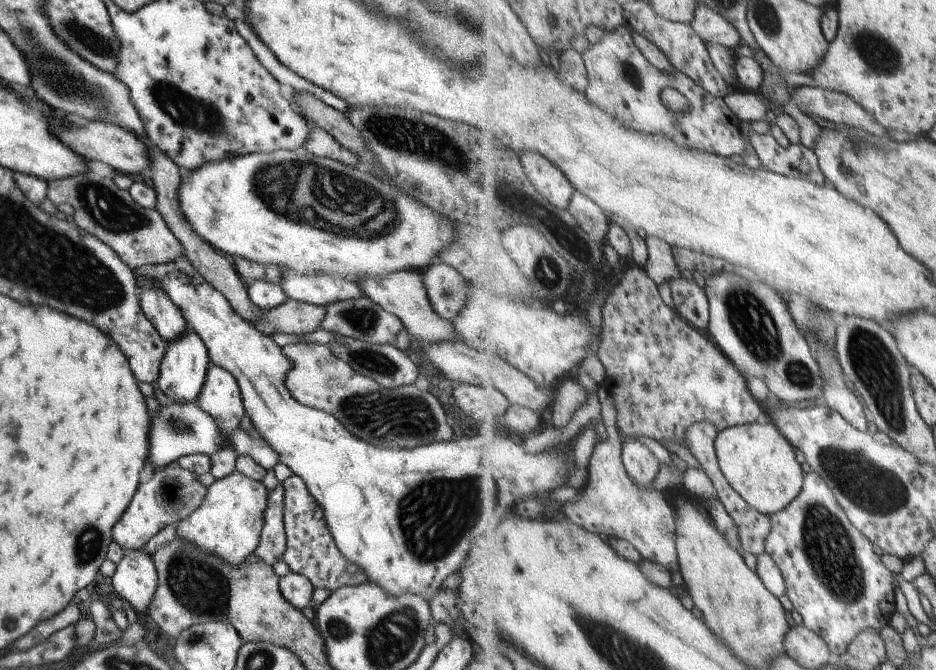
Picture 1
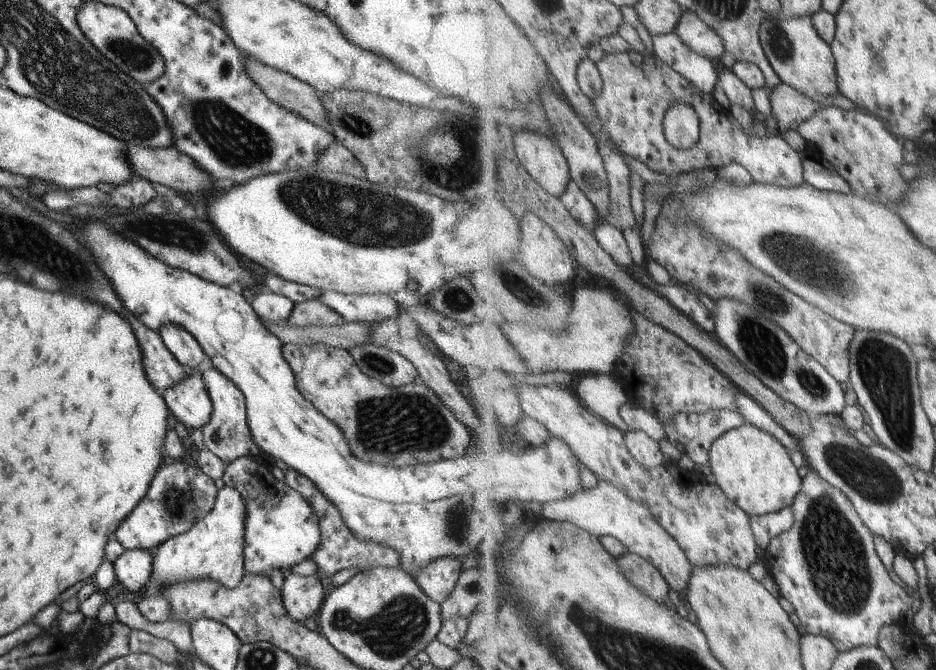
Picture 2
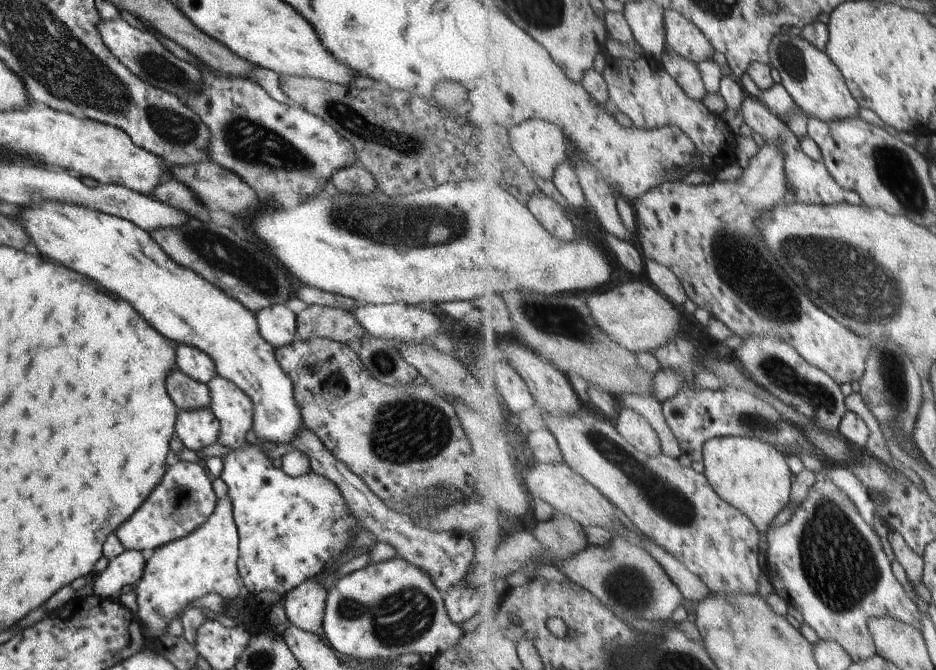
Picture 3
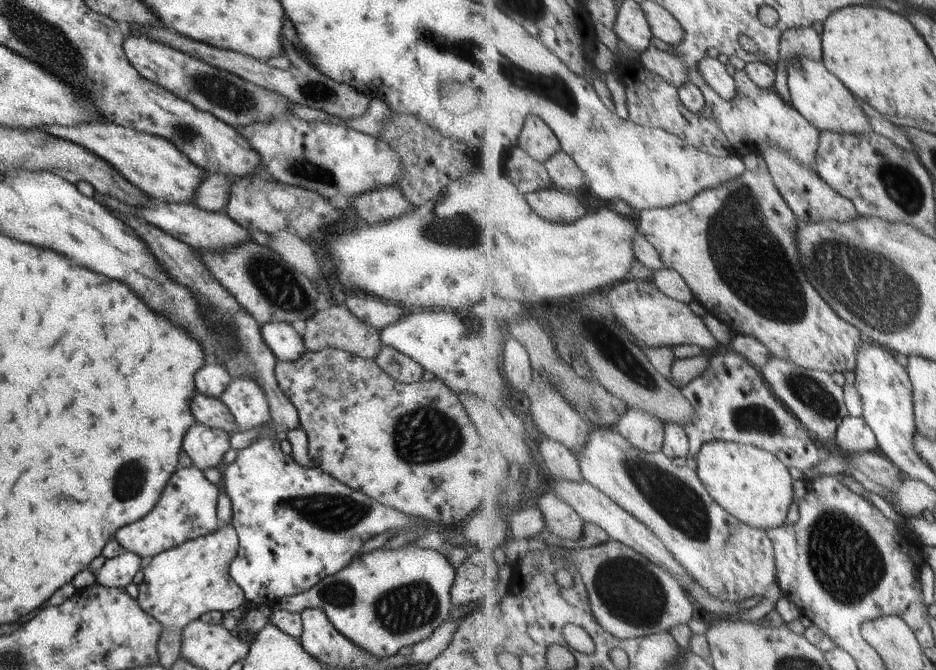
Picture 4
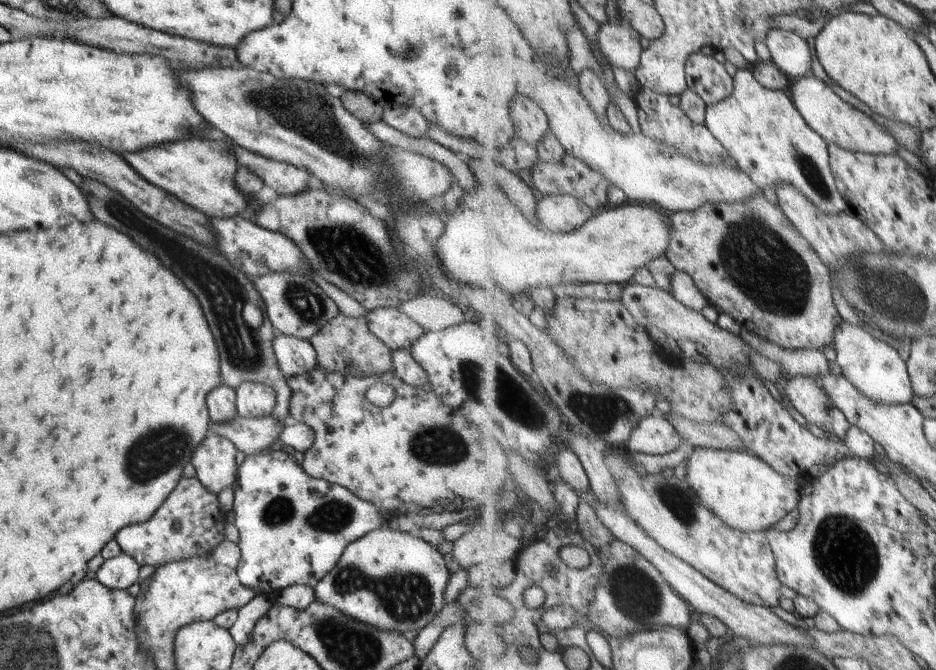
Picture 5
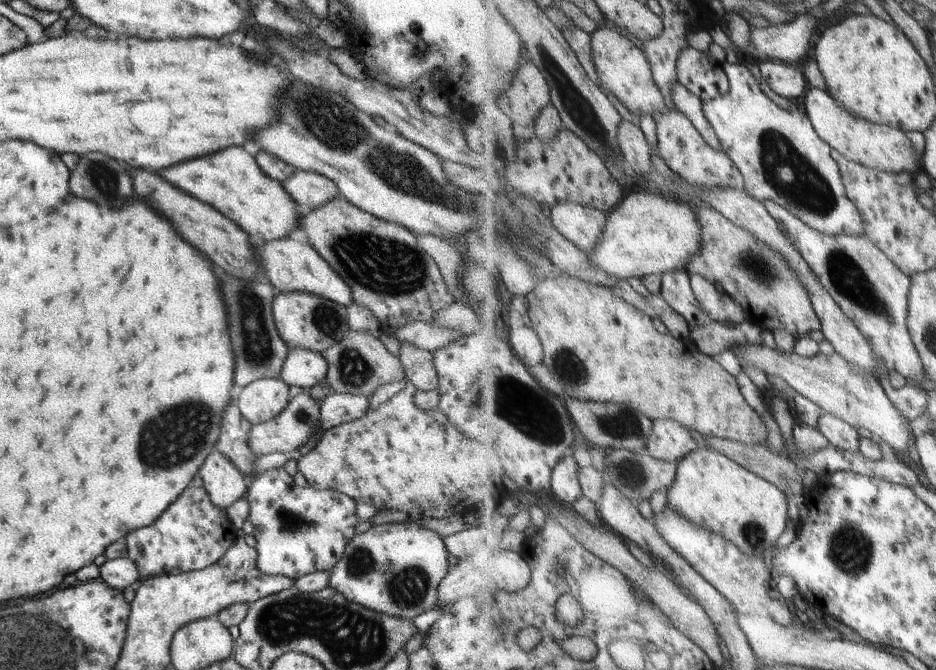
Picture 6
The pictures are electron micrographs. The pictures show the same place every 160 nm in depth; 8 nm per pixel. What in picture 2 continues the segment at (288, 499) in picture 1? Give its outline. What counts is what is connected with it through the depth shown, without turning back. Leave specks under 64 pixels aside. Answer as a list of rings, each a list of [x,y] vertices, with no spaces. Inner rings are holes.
[[[287,467],[284,474],[284,483],[289,488],[295,489],[310,505],[318,516],[318,525],[320,528],[320,545],[310,556],[319,568],[316,573],[317,578],[324,576],[333,576],[337,571],[343,570],[349,566],[357,566],[359,571],[373,567],[399,567],[400,556],[394,548],[389,545],[376,543],[371,540],[358,539],[343,522],[342,516],[339,516],[339,510],[323,496],[323,493],[316,487],[316,484],[306,476],[295,472],[292,468]]]

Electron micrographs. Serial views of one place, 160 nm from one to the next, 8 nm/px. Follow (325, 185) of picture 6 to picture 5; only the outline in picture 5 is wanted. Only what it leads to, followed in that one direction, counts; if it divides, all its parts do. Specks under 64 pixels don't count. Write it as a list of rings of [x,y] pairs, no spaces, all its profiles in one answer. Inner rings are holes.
[[[233,146],[233,152],[239,166],[249,167],[265,186],[275,190],[278,195],[293,196],[308,189],[309,176],[305,169],[252,155],[247,151],[243,152],[239,146]]]

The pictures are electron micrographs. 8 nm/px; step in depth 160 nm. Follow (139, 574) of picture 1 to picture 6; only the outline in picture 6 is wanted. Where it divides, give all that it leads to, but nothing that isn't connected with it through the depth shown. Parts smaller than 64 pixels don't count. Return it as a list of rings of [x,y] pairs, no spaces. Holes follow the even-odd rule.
[[[129,557],[107,560],[99,567],[98,577],[107,586],[123,591],[127,587],[135,587],[139,576],[133,561]]]

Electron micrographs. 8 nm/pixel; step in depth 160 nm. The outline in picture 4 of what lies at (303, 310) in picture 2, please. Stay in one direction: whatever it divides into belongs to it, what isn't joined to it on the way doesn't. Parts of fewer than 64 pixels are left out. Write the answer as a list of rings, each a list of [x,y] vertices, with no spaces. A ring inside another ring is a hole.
[[[331,305],[327,309],[317,311],[306,320],[302,341],[310,353],[318,353],[323,349],[337,349],[373,361],[381,346],[378,333],[372,326],[354,317],[345,305]]]

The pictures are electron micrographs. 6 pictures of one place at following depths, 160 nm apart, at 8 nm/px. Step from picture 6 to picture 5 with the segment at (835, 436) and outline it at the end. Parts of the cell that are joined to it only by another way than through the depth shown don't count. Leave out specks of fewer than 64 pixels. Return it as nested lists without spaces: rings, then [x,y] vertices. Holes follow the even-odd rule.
[[[797,374],[786,381],[785,392],[796,410],[829,436],[843,440],[850,431],[850,420],[837,408],[815,376]]]

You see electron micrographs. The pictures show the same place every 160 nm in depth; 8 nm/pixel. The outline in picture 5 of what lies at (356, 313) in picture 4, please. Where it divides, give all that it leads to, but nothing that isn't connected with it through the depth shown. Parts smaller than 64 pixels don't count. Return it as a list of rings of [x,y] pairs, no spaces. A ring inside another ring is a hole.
[[[376,308],[366,311],[365,318],[371,334],[389,350],[409,350],[410,346],[425,332],[413,319],[397,308]]]

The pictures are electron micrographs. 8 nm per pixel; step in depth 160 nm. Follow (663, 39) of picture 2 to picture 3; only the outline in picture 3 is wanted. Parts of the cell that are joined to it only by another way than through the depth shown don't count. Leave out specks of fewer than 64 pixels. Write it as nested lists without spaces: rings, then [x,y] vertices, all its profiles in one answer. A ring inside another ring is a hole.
[[[669,49],[661,56],[661,60],[671,76],[675,77],[675,80],[693,100],[701,101],[701,98],[705,98],[707,88],[703,84],[699,68],[695,66],[695,61]]]

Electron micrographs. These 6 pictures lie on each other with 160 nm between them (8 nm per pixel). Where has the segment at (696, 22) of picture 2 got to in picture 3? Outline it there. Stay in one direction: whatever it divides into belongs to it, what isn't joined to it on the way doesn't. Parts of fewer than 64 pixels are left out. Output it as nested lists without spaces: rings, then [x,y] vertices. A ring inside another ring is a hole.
[[[664,9],[667,48],[692,61],[708,60],[715,51],[705,33],[680,12]]]

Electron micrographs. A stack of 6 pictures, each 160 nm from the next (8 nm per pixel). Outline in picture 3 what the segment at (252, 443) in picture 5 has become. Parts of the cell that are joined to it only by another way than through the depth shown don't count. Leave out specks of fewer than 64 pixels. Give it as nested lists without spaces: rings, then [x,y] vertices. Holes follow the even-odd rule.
[[[179,370],[167,376],[167,394],[179,411],[210,410],[210,396],[205,383],[197,382]]]

